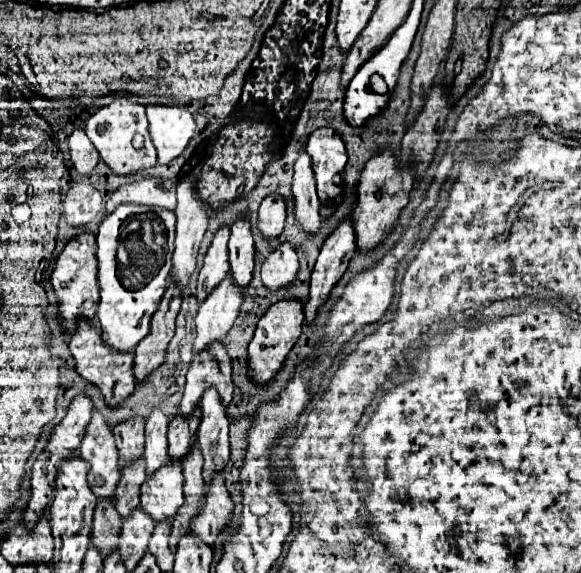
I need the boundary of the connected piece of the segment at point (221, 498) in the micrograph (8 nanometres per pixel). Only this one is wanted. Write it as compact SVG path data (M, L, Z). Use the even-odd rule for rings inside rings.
M223 476L215 478L211 486L205 486L205 506L199 512L199 516L193 518L191 522L191 532L201 538L207 546L217 544L217 536L221 530L231 522L233 514L233 500L225 488Z

